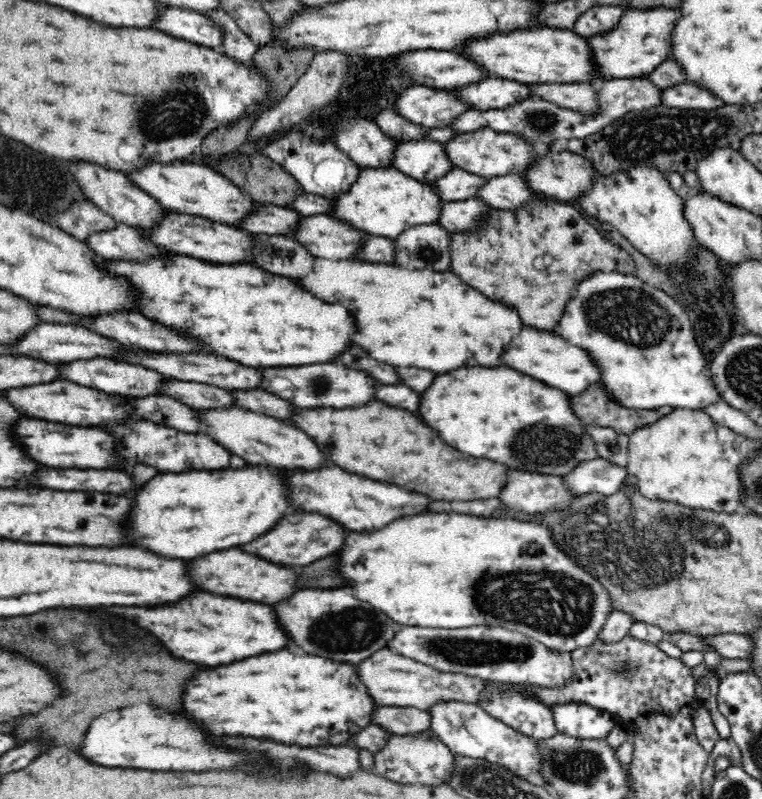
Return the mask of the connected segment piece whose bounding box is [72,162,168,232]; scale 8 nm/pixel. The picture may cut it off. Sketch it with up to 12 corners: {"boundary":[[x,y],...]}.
{"boundary":[[86,162],[72,172],[94,206],[136,230],[168,214],[126,174]]}

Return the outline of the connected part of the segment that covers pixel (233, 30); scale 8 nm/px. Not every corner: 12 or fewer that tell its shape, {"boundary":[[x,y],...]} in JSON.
{"boundary":[[224,12],[206,14],[226,34],[222,52],[252,62],[258,48]]}

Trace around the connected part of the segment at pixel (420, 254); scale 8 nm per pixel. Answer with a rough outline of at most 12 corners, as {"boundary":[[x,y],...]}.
{"boundary":[[412,226],[396,240],[396,266],[450,272],[452,232]]}

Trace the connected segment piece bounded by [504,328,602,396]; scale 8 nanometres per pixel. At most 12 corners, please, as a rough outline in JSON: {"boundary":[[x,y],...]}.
{"boundary":[[516,336],[504,362],[572,396],[602,368],[562,336]]}

